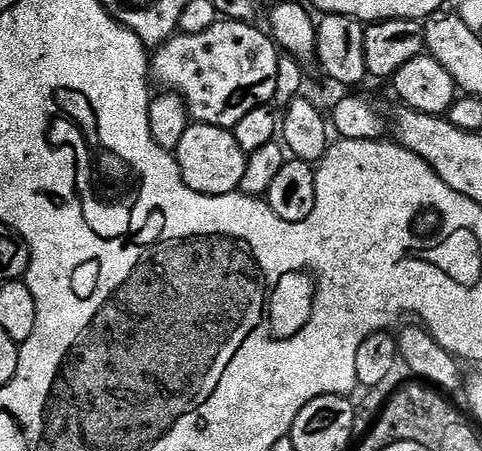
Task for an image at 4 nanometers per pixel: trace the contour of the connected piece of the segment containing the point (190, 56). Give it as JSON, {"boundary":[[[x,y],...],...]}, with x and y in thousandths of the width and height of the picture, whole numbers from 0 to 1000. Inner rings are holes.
{"boundary":[[[456,40],[444,58],[436,58],[436,67],[423,67],[419,75],[359,80],[322,109],[311,133],[313,175],[322,184],[326,177],[334,197],[376,213],[390,239],[392,259],[405,273],[488,286],[490,275],[502,271],[504,257],[519,253],[519,244],[562,233],[573,220],[583,118],[562,78],[554,69],[537,71],[531,58],[523,49]]]}

